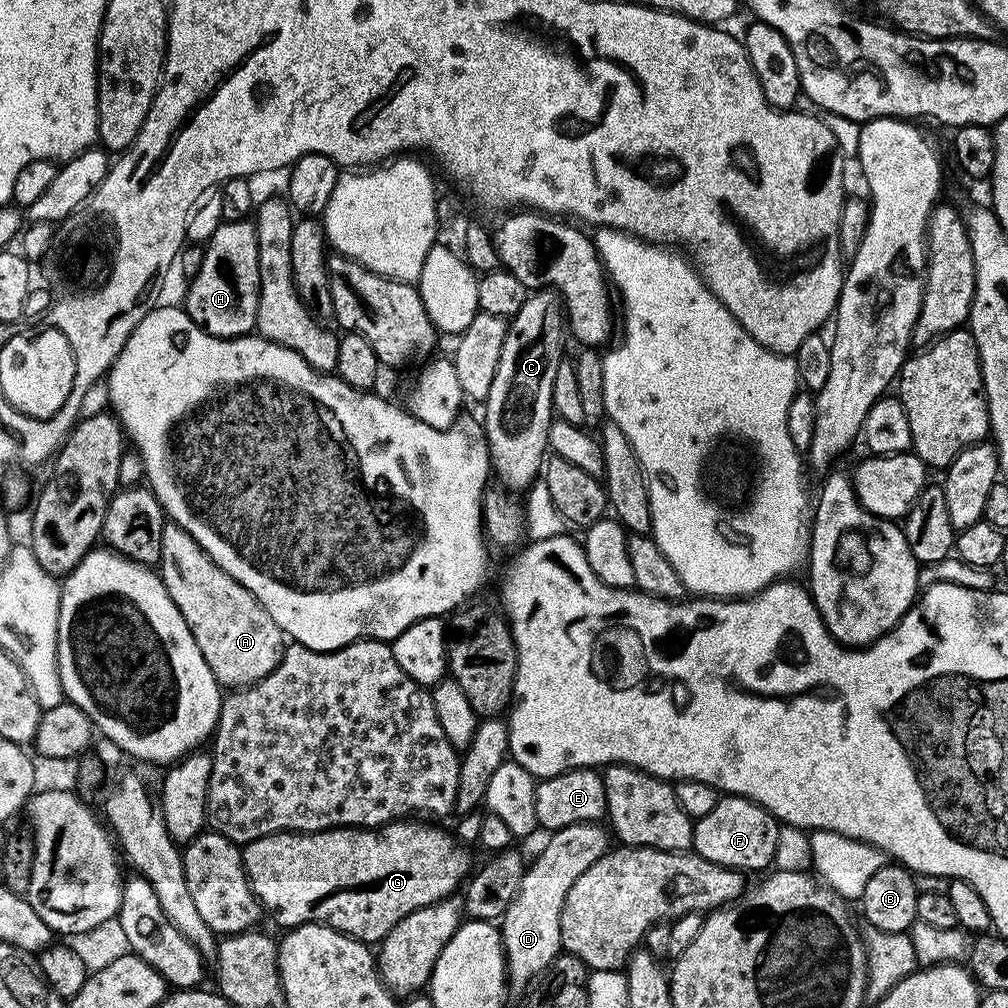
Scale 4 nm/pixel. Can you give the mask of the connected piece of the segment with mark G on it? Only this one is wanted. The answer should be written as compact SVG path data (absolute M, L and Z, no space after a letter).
M419 819L393 820L392 823L383 824L380 828L331 828L325 832L275 832L243 845L244 870L254 894L260 899L261 909L267 915L269 912L281 924L281 929L291 930L300 924L325 924L328 928L353 936L355 940L363 940L369 946L376 946L386 934L390 934L390 930L394 930L394 926L398 926L398 922L402 922L402 918L406 918L406 914L437 904L440 900L447 900L457 891L456 887L460 883L461 887L469 879L474 868L474 863L472 864L471 858L468 857L469 849L451 831L448 833L446 829L435 828L432 824L419 824L416 820Z

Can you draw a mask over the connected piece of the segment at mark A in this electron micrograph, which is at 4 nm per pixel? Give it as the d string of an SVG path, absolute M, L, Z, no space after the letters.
M171 522L165 523L162 530L158 575L174 606L186 618L186 626L190 626L190 634L194 634L206 666L210 666L221 686L228 690L247 688L279 666L286 637L274 618L226 570L216 565L186 530Z

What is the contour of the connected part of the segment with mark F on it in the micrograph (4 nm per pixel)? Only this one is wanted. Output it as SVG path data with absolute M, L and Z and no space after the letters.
M721 795L718 806L710 810L692 826L692 848L696 855L706 858L723 868L735 868L738 872L763 873L773 867L774 846L778 843L781 823L762 806L745 796Z

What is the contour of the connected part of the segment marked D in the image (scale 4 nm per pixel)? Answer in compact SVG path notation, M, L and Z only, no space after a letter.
M603 823L595 824L571 824L565 828L559 828L551 833L544 844L544 849L536 856L536 861L529 863L524 869L524 877L518 886L518 894L514 894L514 902L506 910L499 925L500 937L504 940L504 962L506 965L506 980L519 994L527 993L529 987L536 983L536 979L554 962L554 958L561 955L562 949L562 906L566 906L566 894L570 894L570 886L610 851L610 832Z

